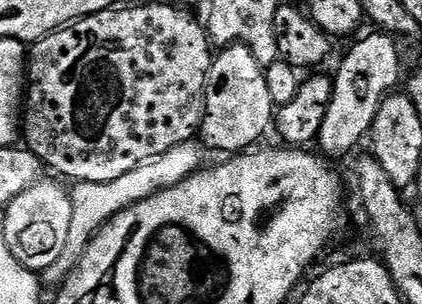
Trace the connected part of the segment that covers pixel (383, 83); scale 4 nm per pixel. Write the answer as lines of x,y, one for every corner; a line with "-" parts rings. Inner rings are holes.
373,31
373,34
371,34
370,37
365,37
365,38
362,39
362,41
357,41
357,42
354,43
353,46
350,47
349,54
347,54
346,57
342,59
341,66
338,67
337,73
334,72
332,74
333,94
331,95
331,103
327,107
327,115
323,115
323,127
319,131
319,135
317,136
317,139
316,139
316,142
315,142
316,148
318,150
320,150
320,152
322,154
324,154
324,156
326,158
334,159
333,157
341,157
341,156
344,155
344,153
351,152
352,149
355,148
356,145
360,143
361,136
363,136
364,133
365,133
365,136
366,136
366,134
368,134
370,132
370,130
372,130
373,120
375,119
375,115
379,111
379,107
383,103
383,99
388,94
394,92
394,90
396,90
398,88
398,86
400,86
400,85
397,85
397,84
400,83
400,81
401,81
401,84
402,84
403,73
402,73
402,77
401,77
401,53
400,53
399,50
397,50
396,44
398,45
398,42
396,40
394,40
394,38
392,36
390,36
390,34
382,33
380,31

